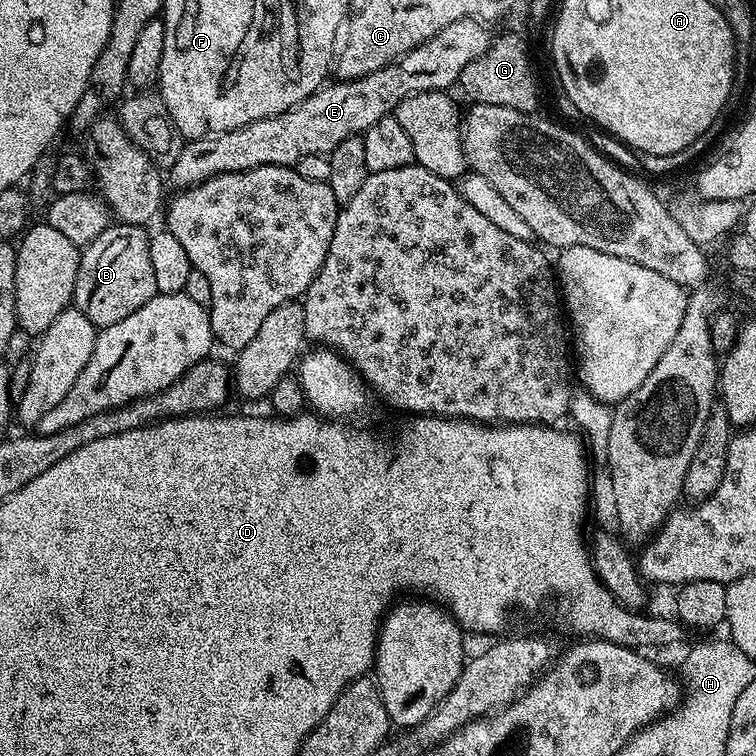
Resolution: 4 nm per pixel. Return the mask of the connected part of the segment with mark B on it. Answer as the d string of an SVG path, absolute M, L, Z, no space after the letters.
M113 223L94 243L87 245L81 251L78 278L74 286L72 299L75 308L97 328L114 326L114 322L122 322L122 318L130 318L134 310L146 306L150 298L158 295L154 282L154 265L150 262L150 246L148 245L149 233L143 227L134 224Z

